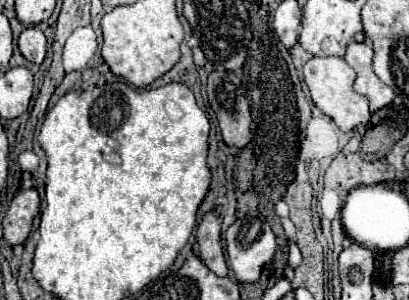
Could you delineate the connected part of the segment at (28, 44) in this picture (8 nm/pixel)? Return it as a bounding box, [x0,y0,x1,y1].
[19,27,47,65]

